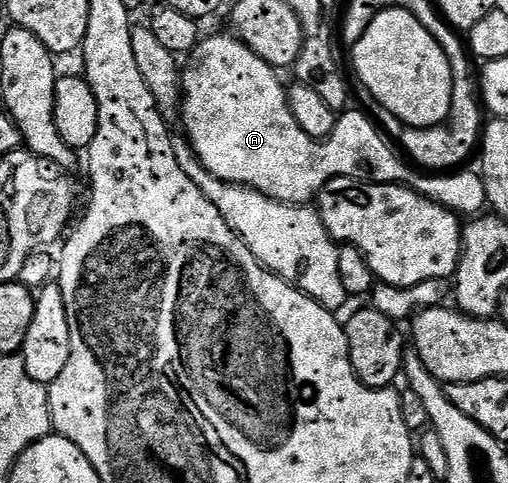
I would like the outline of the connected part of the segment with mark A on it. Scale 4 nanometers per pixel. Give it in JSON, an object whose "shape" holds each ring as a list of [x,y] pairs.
{"shape":[[[205,35],[187,57],[186,67],[182,72],[182,103],[178,109],[182,120],[184,116],[183,135],[192,145],[202,167],[214,174],[214,178],[223,180],[226,184],[251,186],[255,192],[269,196],[271,200],[280,200],[283,204],[308,206],[319,197],[326,182],[339,176],[349,176],[351,180],[366,180],[373,184],[410,185],[428,200],[433,200],[464,218],[472,218],[485,211],[488,195],[483,179],[475,171],[420,174],[424,176],[416,176],[412,180],[413,169],[397,155],[384,135],[370,126],[361,112],[345,111],[337,119],[332,133],[323,140],[315,140],[313,136],[306,134],[306,130],[298,126],[294,114],[290,114],[286,84],[276,77],[279,76],[277,69],[262,62],[262,58],[258,58],[258,54],[254,54],[254,50],[247,48],[235,35],[227,35]]]}

